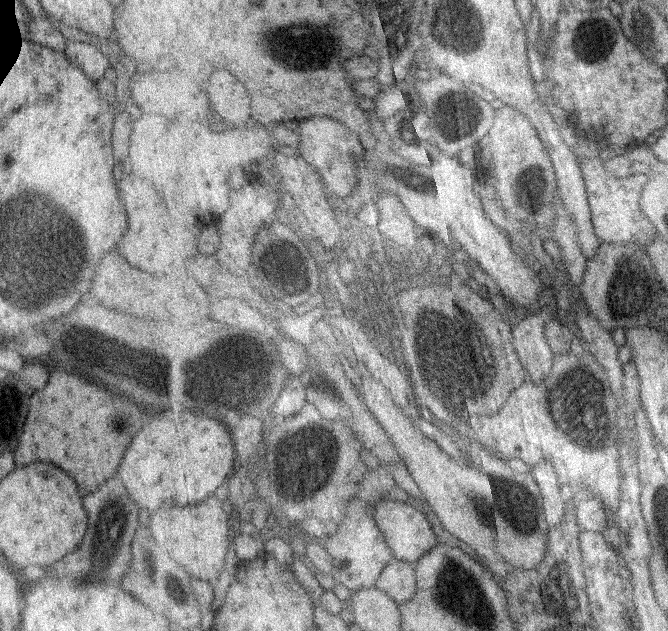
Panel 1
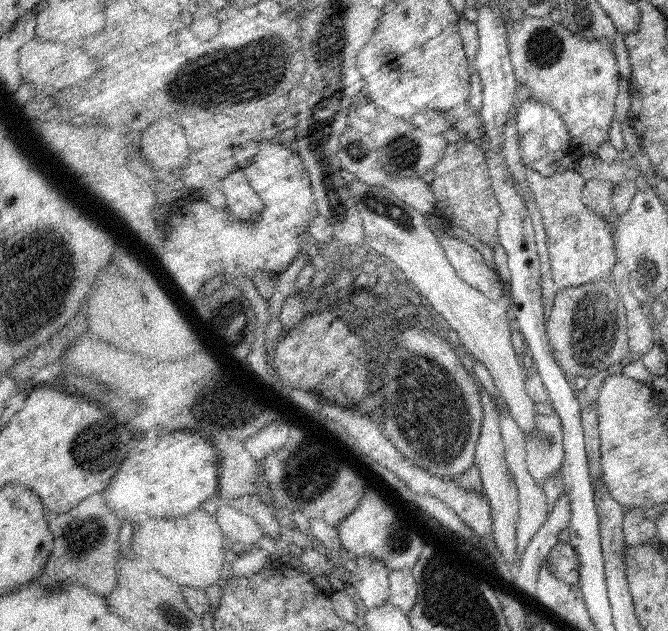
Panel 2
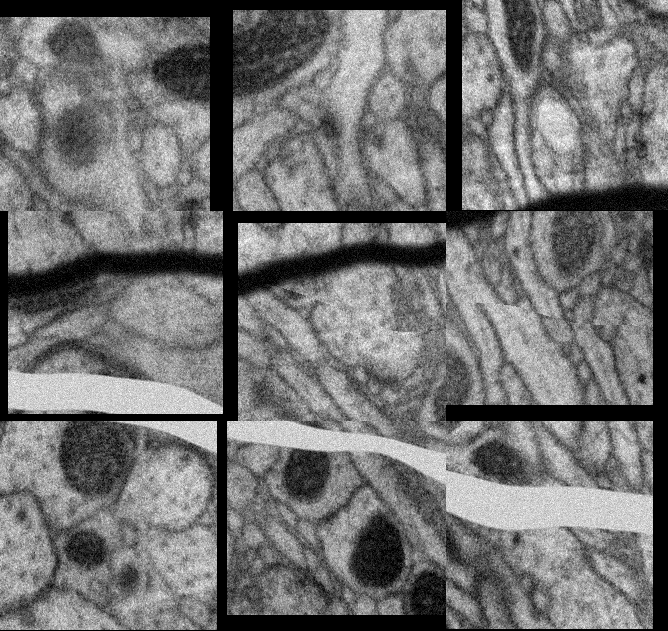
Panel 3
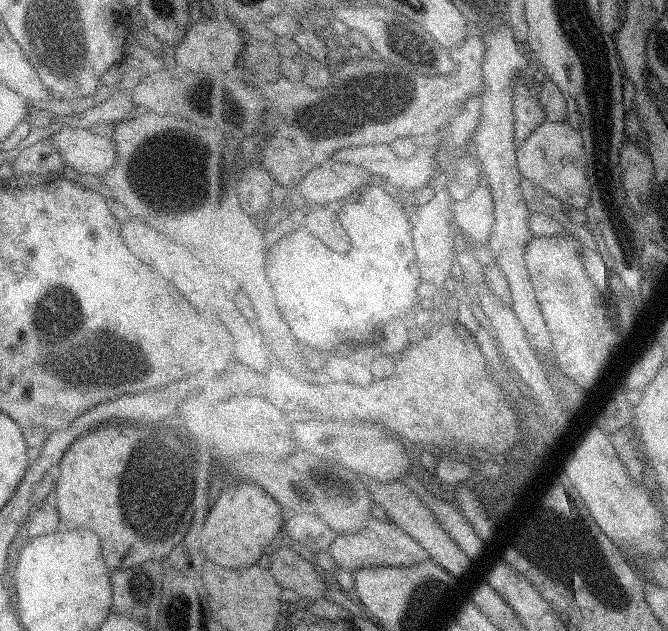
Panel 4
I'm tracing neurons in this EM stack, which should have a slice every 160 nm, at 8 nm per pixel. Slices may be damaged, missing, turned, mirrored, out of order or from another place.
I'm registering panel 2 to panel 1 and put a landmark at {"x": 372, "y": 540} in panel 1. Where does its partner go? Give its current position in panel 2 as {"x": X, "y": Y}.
{"x": 373, "y": 544}

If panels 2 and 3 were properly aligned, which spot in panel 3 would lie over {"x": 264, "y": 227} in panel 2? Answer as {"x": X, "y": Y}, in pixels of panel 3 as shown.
{"x": 284, "y": 246}

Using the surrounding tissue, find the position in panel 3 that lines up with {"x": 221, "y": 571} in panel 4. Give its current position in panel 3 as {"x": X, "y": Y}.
{"x": 170, "y": 528}

